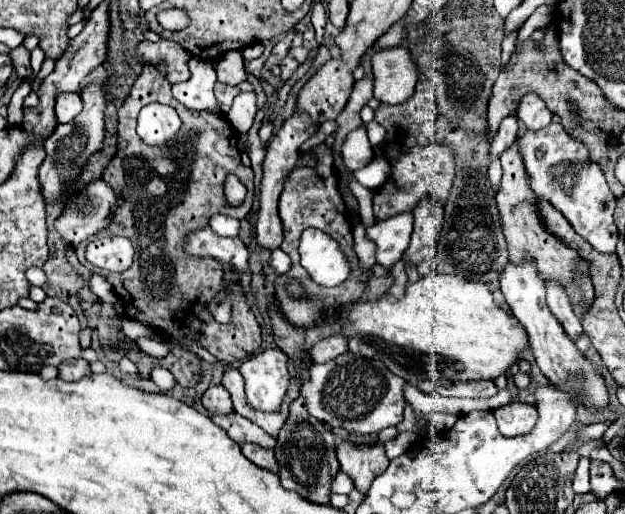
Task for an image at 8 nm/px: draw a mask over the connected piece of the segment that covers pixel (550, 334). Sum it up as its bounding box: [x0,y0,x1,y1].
[501,259,609,407]

